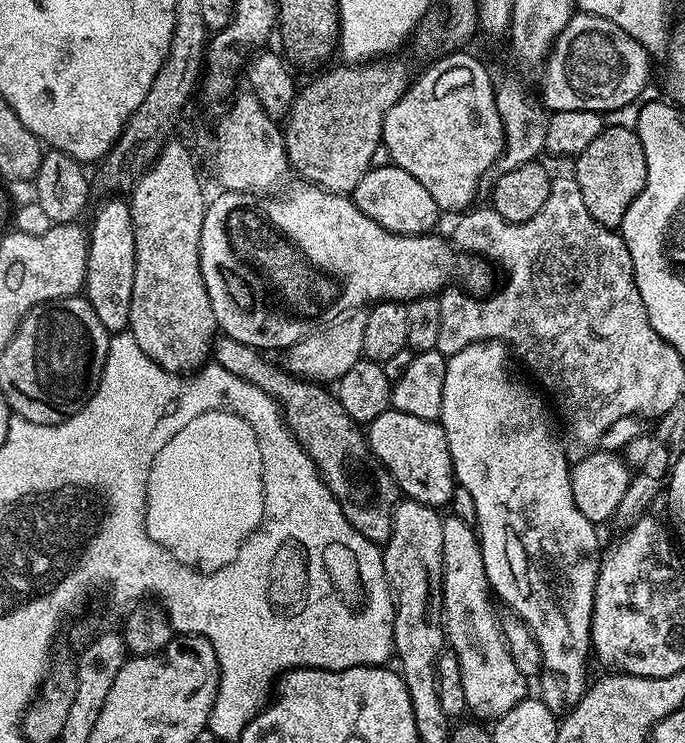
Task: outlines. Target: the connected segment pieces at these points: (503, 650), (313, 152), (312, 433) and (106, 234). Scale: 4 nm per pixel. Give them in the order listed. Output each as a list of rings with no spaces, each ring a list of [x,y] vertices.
[[[452,514],[444,520],[442,526],[442,562],[444,563],[444,594],[442,597],[442,619],[444,622],[444,635],[447,643],[450,645],[451,651],[458,654],[458,662],[462,666],[462,690],[466,690],[466,702],[468,703],[467,711],[473,712],[473,717],[479,718],[484,722],[495,722],[500,719],[502,714],[506,714],[510,710],[514,710],[514,706],[518,706],[518,702],[522,702],[529,695],[529,681],[518,670],[518,666],[514,666],[514,658],[510,656],[508,643],[504,640],[504,631],[500,629],[500,621],[498,612],[492,609],[493,597],[490,595],[488,579],[486,578],[486,566],[482,562],[482,550],[480,549],[480,538],[477,529],[473,527],[469,521],[464,520],[461,516]]]
[[[373,58],[367,62],[340,62],[337,68],[321,74],[304,89],[295,93],[292,108],[282,124],[284,149],[288,163],[293,169],[305,172],[311,183],[330,192],[348,194],[368,169],[373,167],[376,150],[380,150],[384,138],[384,119],[388,108],[398,102],[410,83],[408,68],[404,64],[384,64],[383,59]]]
[[[224,333],[213,339],[210,352],[215,363],[263,389],[280,405],[288,427],[315,461],[354,530],[373,542],[388,541],[392,533],[392,512],[398,503],[396,483],[383,462],[372,452],[361,425],[342,410],[335,395],[319,383],[290,374],[287,367],[271,364],[261,349],[251,348],[246,342],[238,342]]]
[[[127,199],[106,201],[92,220],[82,292],[94,314],[98,314],[98,322],[102,322],[109,333],[115,334],[128,328],[130,302],[134,294],[134,230],[132,209]]]

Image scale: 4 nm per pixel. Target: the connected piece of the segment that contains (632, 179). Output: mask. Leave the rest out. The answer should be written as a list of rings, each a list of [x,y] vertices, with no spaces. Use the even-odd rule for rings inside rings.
[[[605,127],[604,132],[598,134],[598,138],[594,138],[594,142],[590,142],[590,146],[586,146],[586,150],[582,150],[582,154],[574,160],[574,179],[578,182],[578,190],[582,190],[582,202],[586,202],[586,210],[590,210],[590,214],[599,224],[613,230],[619,229],[620,223],[626,218],[626,210],[630,210],[630,202],[634,202],[634,198],[638,198],[641,190],[648,185],[646,154],[642,150],[642,142],[631,127],[616,127],[620,128]]]

